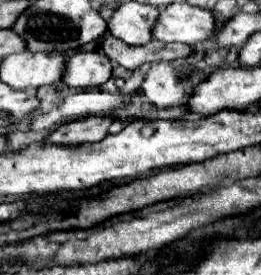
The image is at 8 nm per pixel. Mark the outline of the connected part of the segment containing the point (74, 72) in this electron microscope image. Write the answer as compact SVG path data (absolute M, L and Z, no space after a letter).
M78 51L66 59L62 83L76 89L88 89L106 83L110 75L112 75L112 65L108 57L104 57L104 53Z

